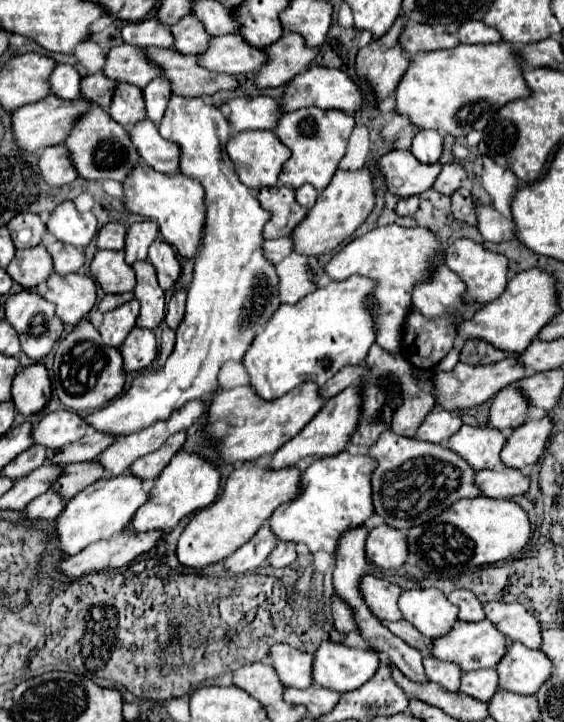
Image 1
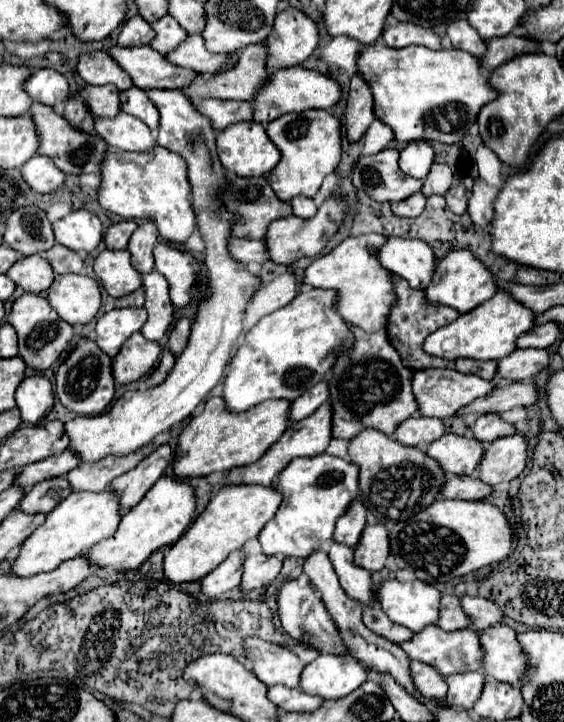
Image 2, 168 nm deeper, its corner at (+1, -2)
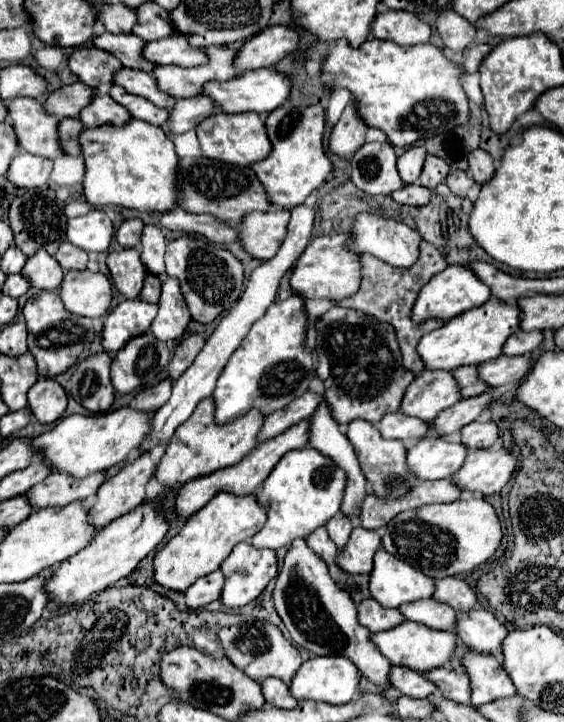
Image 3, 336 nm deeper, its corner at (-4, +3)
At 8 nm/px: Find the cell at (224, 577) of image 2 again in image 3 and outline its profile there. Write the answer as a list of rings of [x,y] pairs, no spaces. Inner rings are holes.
[[[220,569],[196,579],[184,593],[186,607],[200,609],[200,607],[216,601],[220,597],[220,583],[224,583],[224,575],[220,575]]]

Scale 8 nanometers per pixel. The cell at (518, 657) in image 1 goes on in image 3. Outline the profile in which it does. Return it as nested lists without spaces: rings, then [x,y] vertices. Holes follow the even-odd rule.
[[[486,609],[458,613],[454,633],[466,647],[474,651],[490,651],[494,655],[500,655],[502,641],[508,635],[506,627]]]

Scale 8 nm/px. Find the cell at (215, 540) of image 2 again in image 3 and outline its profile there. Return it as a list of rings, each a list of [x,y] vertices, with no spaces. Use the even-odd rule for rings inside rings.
[[[228,493],[214,495],[198,513],[194,513],[182,531],[172,537],[162,551],[154,555],[154,579],[158,585],[172,591],[186,591],[198,577],[204,577],[220,567],[220,563],[228,557],[228,551],[236,543],[252,539],[256,531],[264,527],[264,511],[256,507],[256,499],[252,495],[236,497]]]

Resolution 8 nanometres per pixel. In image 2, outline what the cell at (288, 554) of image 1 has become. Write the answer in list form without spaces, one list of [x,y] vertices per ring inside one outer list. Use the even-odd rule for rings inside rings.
[[[257,554],[257,556],[245,556],[243,560],[243,580],[241,588],[243,592],[249,592],[253,588],[259,588],[263,584],[269,584],[279,572],[281,572],[281,558]]]

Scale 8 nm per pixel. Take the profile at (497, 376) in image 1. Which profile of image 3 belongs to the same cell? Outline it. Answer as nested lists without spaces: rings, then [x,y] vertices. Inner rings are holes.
[[[422,371],[420,379],[406,389],[402,413],[430,423],[444,407],[452,407],[460,399],[460,389],[448,371]]]

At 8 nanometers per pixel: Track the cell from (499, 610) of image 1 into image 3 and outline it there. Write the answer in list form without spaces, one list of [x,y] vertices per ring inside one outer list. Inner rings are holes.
[[[458,577],[438,579],[432,599],[450,605],[454,611],[468,611],[478,605],[474,591],[468,587],[464,579],[458,579]]]

